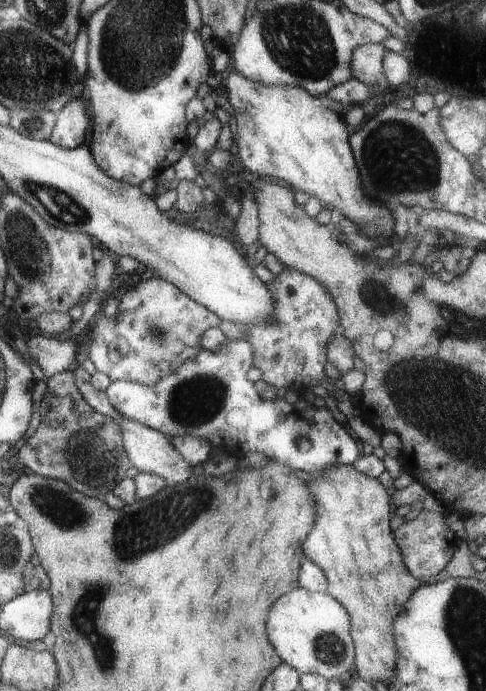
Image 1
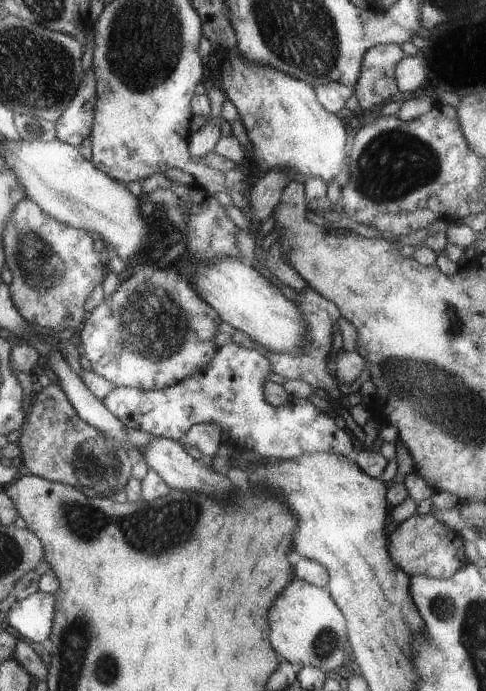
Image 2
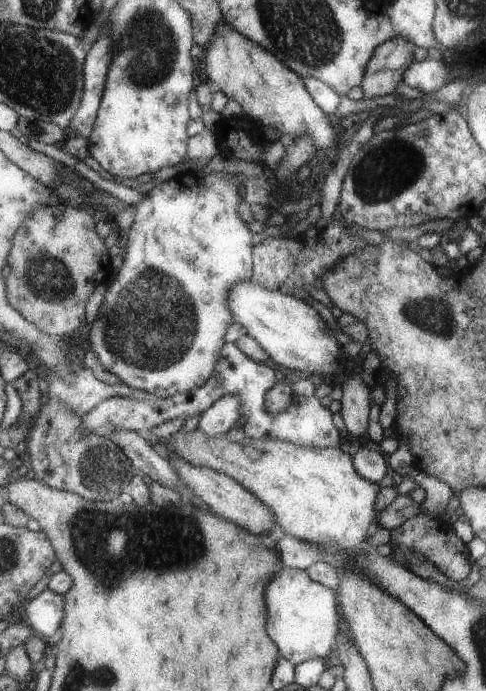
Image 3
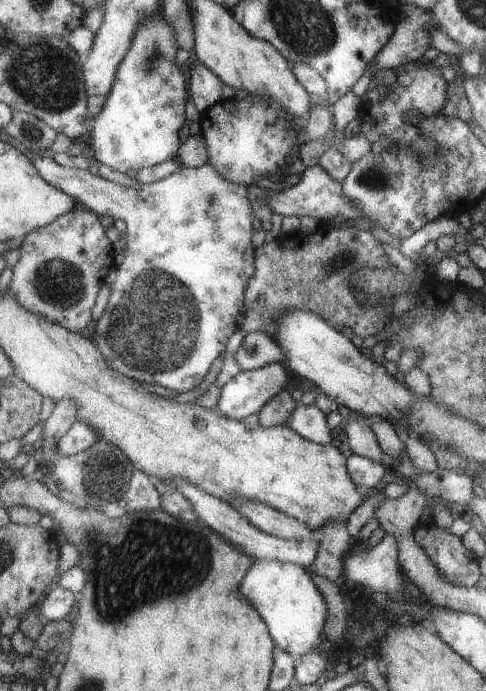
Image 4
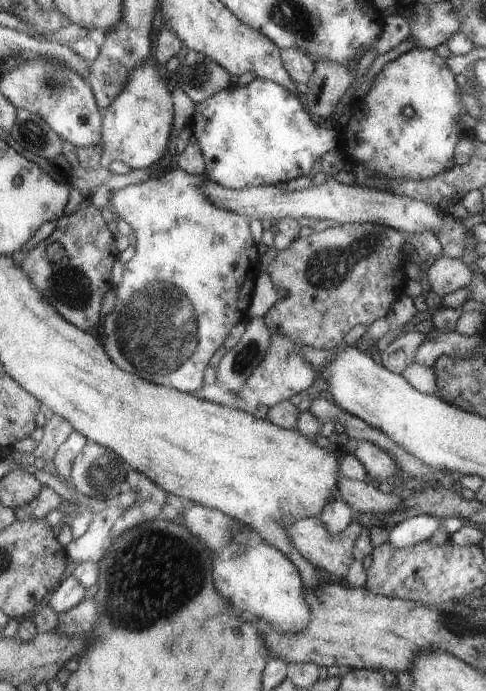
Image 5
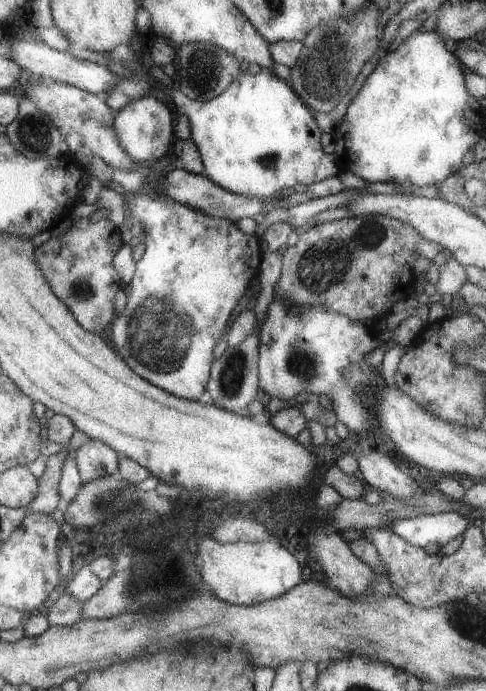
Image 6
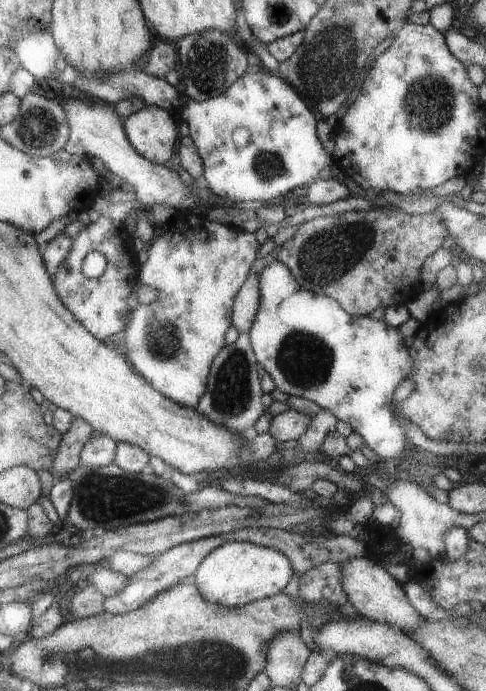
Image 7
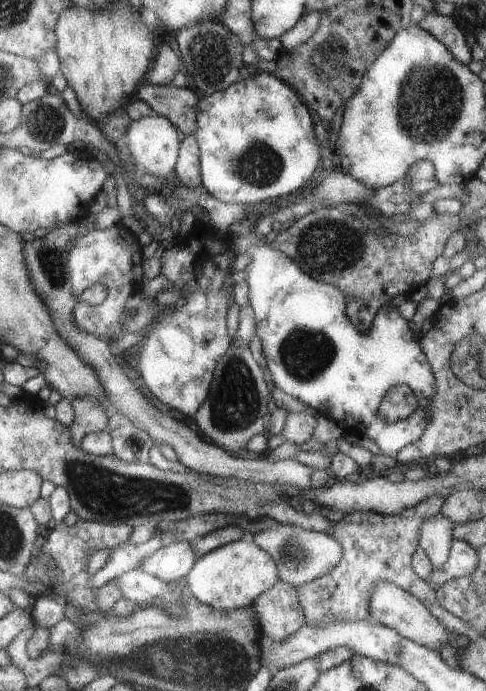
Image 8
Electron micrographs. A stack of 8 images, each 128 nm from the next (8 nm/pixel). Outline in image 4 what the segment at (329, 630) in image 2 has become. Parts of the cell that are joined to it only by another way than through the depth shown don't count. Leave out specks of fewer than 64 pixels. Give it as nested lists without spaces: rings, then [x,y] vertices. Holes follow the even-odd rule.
[[[255,560],[243,576],[239,592],[247,600],[251,600],[263,624],[267,626],[273,644],[279,650],[299,658],[311,653],[318,646],[327,617],[327,608],[323,596],[305,570],[290,563]]]

